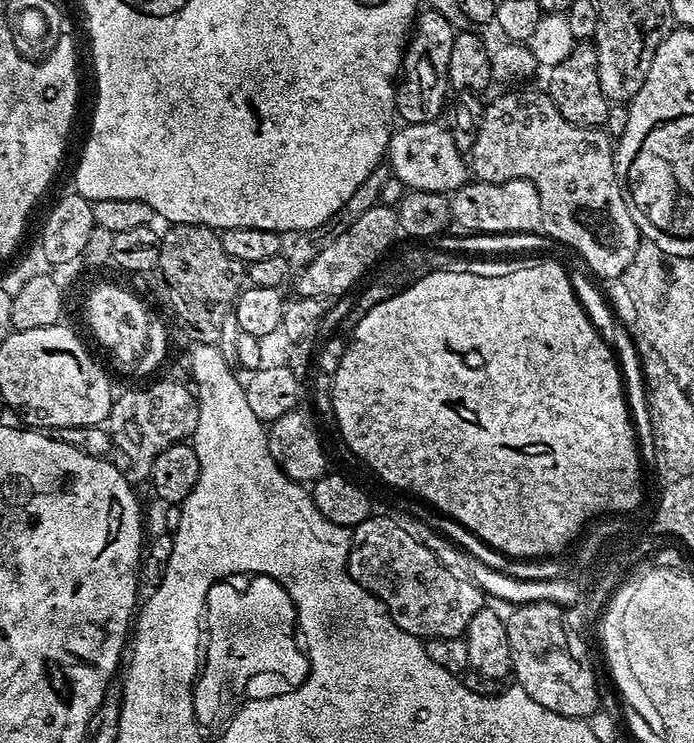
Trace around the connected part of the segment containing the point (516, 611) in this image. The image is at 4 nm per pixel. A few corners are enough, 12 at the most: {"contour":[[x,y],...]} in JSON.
{"contour":[[534,601],[506,616],[517,687],[555,716],[600,694],[580,628]]}

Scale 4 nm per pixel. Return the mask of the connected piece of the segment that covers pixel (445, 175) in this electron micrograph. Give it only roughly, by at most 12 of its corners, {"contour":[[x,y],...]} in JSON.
{"contour":[[440,122],[393,131],[386,163],[405,189],[451,194],[469,179]]}

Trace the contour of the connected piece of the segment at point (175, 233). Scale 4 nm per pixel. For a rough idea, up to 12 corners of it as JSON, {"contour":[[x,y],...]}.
{"contour":[[173,224],[158,272],[200,346],[219,345],[242,291],[220,232]]}

